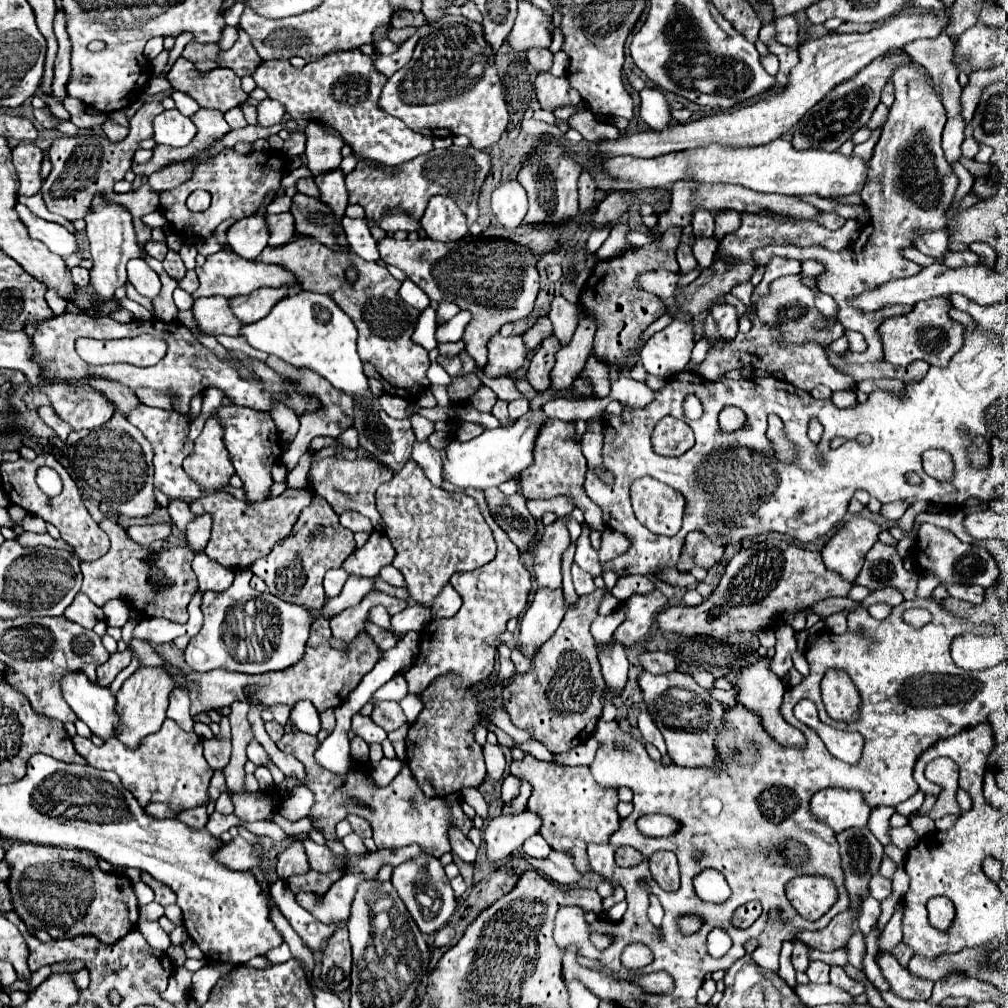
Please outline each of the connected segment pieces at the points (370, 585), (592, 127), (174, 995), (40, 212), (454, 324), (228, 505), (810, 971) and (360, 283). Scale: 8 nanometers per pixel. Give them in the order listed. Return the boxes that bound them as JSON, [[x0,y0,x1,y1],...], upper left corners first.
[[309,576,375,620],[569,102,619,142],[163,966,191,1004],[17,190,75,234],[435,310,471,342],[189,490,313,568],[807,962,829,984],[255,236,429,402]]

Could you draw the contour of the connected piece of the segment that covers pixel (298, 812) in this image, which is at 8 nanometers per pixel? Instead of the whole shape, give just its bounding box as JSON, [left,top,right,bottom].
[279,786,315,820]

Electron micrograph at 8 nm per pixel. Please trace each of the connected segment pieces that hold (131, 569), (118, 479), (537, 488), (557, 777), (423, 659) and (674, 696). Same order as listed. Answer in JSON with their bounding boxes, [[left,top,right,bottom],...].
[[81,518,197,622],[65,414,157,518],[521,420,603,530],[511,754,621,872],[405,478,531,694],[637,670,727,768]]

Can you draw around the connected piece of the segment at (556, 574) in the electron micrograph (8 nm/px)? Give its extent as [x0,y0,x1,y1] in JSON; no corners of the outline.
[533,516,571,586]

